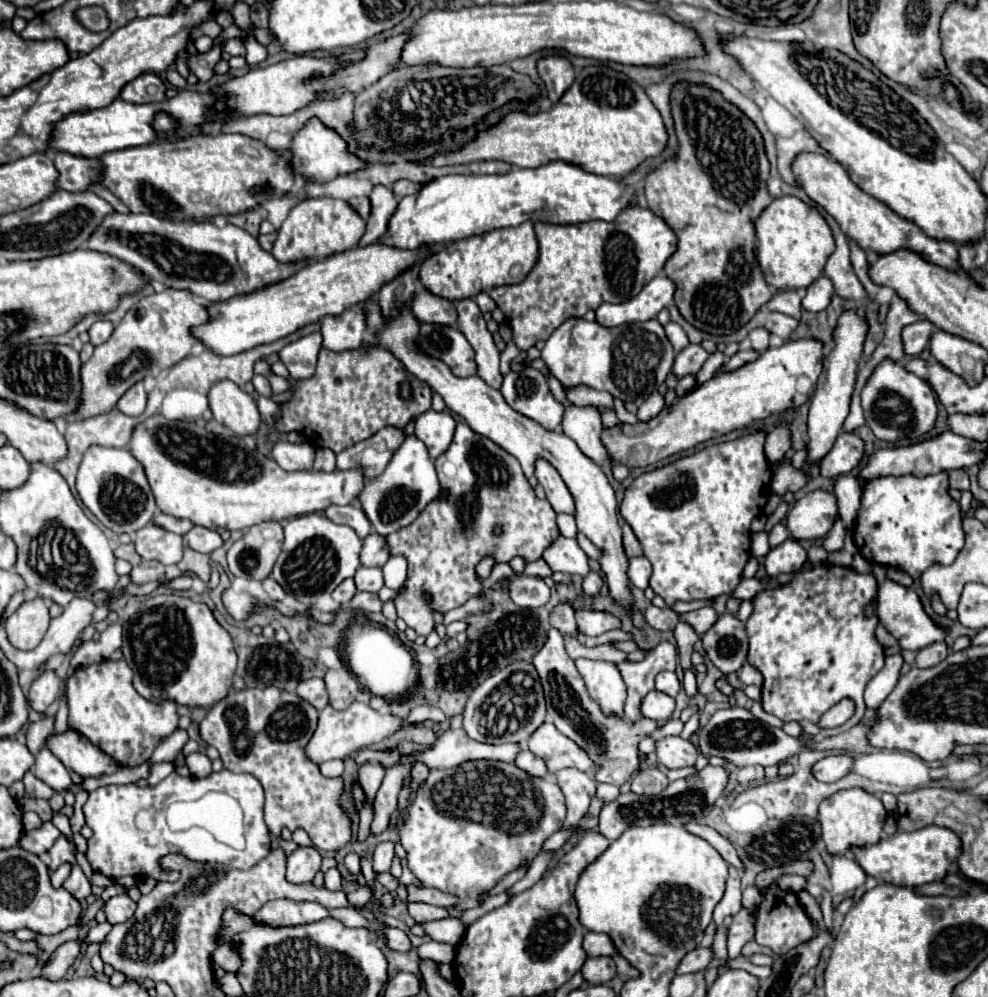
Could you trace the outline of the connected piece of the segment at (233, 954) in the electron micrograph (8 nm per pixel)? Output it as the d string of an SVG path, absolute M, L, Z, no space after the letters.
M225 941L225 943L219 945L219 949L217 949L215 955L213 955L213 961L215 961L221 969L231 971L231 973L237 973L239 967L243 965L243 959L241 959L241 955L239 955L237 945L235 945L235 943L229 943L229 941Z

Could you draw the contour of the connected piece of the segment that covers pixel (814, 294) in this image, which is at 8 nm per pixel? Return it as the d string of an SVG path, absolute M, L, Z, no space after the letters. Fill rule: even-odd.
M821 275L807 287L807 295L803 299L803 307L807 311L823 311L833 297L833 283L827 275Z

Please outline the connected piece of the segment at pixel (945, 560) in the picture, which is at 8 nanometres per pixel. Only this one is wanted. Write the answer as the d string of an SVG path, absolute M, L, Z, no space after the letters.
M947 473L923 479L905 475L867 481L853 537L859 553L867 561L897 567L913 579L919 579L931 563L951 565L963 549L965 535L961 529L959 503L947 495Z

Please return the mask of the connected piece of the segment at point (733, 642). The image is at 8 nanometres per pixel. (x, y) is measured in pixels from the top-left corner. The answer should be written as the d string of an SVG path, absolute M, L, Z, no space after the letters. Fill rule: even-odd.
M731 613L719 615L715 625L701 637L707 657L723 673L737 671L747 657L745 625Z

